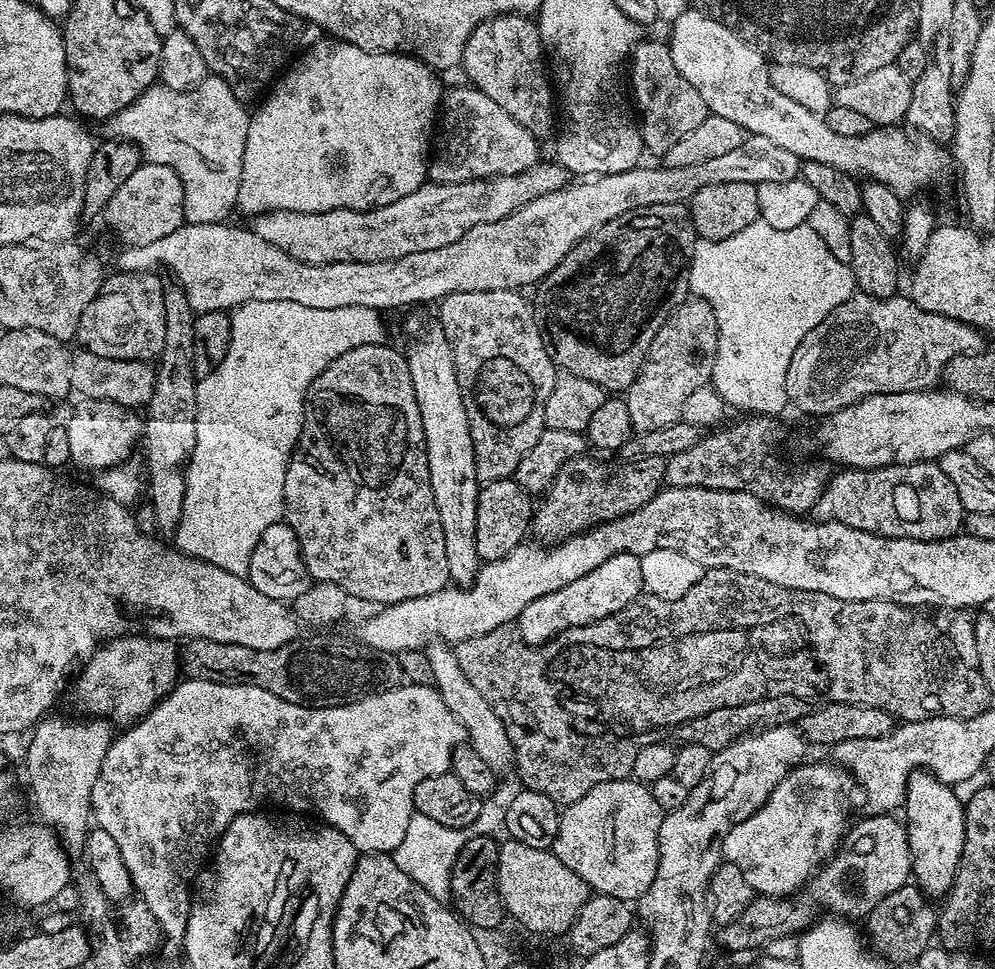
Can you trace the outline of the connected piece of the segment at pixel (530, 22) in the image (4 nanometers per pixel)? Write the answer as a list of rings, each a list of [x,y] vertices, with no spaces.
[[[509,12],[506,16],[496,16],[478,25],[466,42],[462,61],[467,83],[482,94],[486,94],[486,98],[494,98],[494,102],[498,102],[498,106],[502,106],[502,110],[506,110],[510,118],[526,126],[526,130],[530,130],[530,134],[540,142],[544,142],[548,135],[551,137],[558,124],[558,104],[554,99],[554,84],[553,81],[552,84],[548,81],[548,68],[544,65],[544,56],[546,60],[546,49],[540,37],[539,23],[531,15]]]

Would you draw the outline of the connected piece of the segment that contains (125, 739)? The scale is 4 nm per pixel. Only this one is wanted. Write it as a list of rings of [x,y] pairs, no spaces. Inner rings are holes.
[[[184,678],[149,712],[135,723],[127,725],[121,731],[124,733],[121,736],[119,733],[113,739],[112,744],[106,750],[106,758],[102,758],[102,770],[98,774],[98,782],[94,782],[92,814],[98,827],[106,830],[107,834],[110,834],[117,843],[118,850],[121,851],[122,862],[132,876],[133,889],[138,893],[144,906],[154,914],[157,926],[167,939],[169,936],[176,942],[183,941],[188,911],[192,905],[190,885],[205,867],[214,845],[226,830],[226,826],[230,826],[230,822],[234,822],[234,818],[238,818],[243,812],[264,810],[269,807],[267,804],[281,804],[284,807],[281,809],[291,810],[296,814],[308,814],[308,811],[313,808],[320,815],[317,817],[323,823],[342,830],[342,834],[346,834],[346,838],[350,838],[350,842],[354,842],[357,853],[391,854],[396,851],[396,847],[401,844],[402,837],[406,834],[406,826],[414,811],[412,806],[414,786],[418,786],[418,782],[422,782],[434,774],[449,771],[454,750],[461,747],[466,740],[462,722],[458,722],[458,718],[454,718],[454,714],[450,714],[450,706],[446,706],[446,702],[442,702],[442,698],[436,693],[435,687],[431,683],[408,683],[404,682],[399,688],[391,688],[385,692],[355,700],[353,704],[330,706],[329,708],[303,708],[294,702],[286,702],[282,698],[278,698],[278,694],[270,694],[270,690],[262,690],[262,686],[219,684],[209,680]]]

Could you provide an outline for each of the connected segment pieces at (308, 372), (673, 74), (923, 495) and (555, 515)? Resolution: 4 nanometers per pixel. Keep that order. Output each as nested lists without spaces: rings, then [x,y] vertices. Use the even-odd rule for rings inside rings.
[[[246,302],[237,308],[231,309],[232,333],[230,334],[230,346],[226,358],[210,374],[199,377],[196,382],[196,441],[192,457],[188,459],[188,466],[184,477],[186,478],[186,493],[183,498],[182,516],[174,533],[175,547],[188,556],[197,557],[202,561],[210,561],[219,569],[229,570],[232,574],[247,577],[250,555],[258,544],[258,539],[267,527],[279,523],[284,514],[284,483],[286,482],[286,470],[292,461],[292,454],[300,443],[300,431],[304,421],[304,402],[308,398],[308,388],[346,350],[354,350],[358,346],[367,344],[383,344],[384,320],[381,313],[366,306],[342,306],[338,310],[314,310],[314,306],[301,306],[299,302]]]
[[[641,39],[632,49],[630,68],[631,64],[630,92],[638,109],[640,135],[644,137],[645,149],[660,158],[670,150],[670,146],[674,146],[685,134],[690,134],[690,130],[695,130],[710,113],[706,102],[702,102],[702,94],[698,94],[698,90],[690,86],[682,74],[678,74],[678,66],[674,66],[674,58],[665,41]]]
[[[939,463],[891,464],[885,468],[845,468],[837,471],[824,486],[814,509],[817,521],[836,520],[858,530],[876,532],[890,538],[914,538],[915,540],[945,540],[961,531],[965,511],[954,490],[954,482],[942,474]]]
[[[583,456],[568,463],[537,503],[530,530],[541,539],[541,543],[551,546],[588,531],[595,525],[633,513],[663,487],[667,461],[663,456],[636,457],[635,460],[616,464],[590,457]]]

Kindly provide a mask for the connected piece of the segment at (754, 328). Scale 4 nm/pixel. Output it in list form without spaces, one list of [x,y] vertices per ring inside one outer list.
[[[762,219],[730,238],[697,239],[688,267],[688,286],[691,295],[706,301],[714,310],[714,318],[718,318],[720,337],[711,387],[729,409],[771,417],[788,404],[786,370],[790,370],[790,358],[794,358],[794,350],[798,350],[802,338],[857,291],[851,267],[830,254],[830,246],[814,234],[811,223],[796,222],[790,230],[778,230]]]

